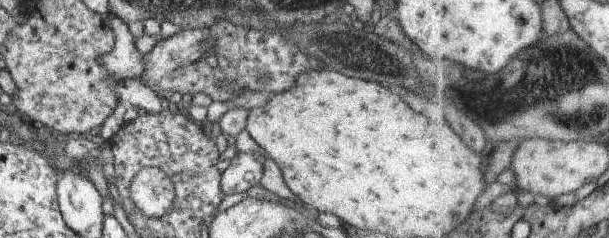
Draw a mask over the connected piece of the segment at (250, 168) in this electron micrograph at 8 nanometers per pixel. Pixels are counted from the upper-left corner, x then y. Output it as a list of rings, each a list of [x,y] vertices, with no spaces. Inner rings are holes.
[[[238,153],[221,176],[225,195],[240,194],[259,184],[263,175],[263,158],[257,154]]]

